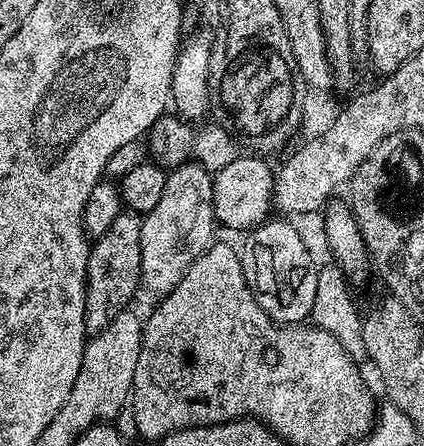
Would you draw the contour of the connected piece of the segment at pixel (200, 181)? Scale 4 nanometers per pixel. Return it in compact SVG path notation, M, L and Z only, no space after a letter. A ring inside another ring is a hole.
M188 161L182 163L180 167L170 168L166 174L167 180L161 199L150 212L142 216L141 225L141 273L143 274L141 283L144 288L148 287L155 297L168 295L179 284L181 277L185 277L189 265L193 265L196 257L202 255L211 246L216 238L215 227L217 228L215 210L211 204L213 201L212 172L202 167L198 161Z

